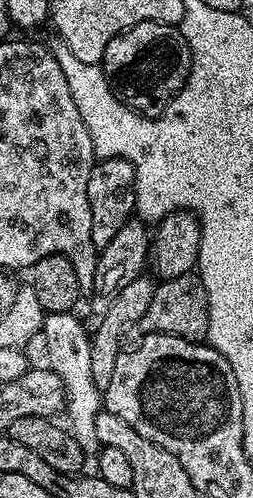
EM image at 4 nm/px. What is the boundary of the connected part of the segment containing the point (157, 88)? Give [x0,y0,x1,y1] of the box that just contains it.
[101,21,191,117]

